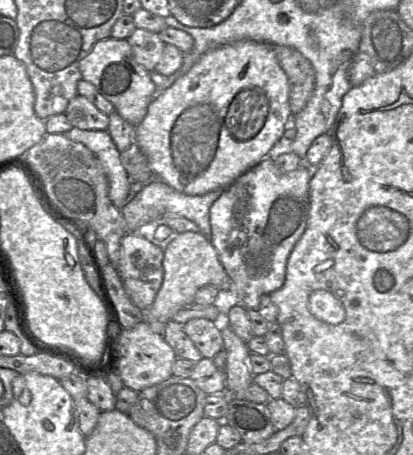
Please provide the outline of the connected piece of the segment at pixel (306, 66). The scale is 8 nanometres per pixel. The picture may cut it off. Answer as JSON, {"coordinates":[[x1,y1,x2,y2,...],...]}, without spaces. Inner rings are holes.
{"coordinates":[[275,45,277,60,285,71,289,81,289,103,293,115,302,111,313,95,315,88,315,70,311,62,298,50]]}

